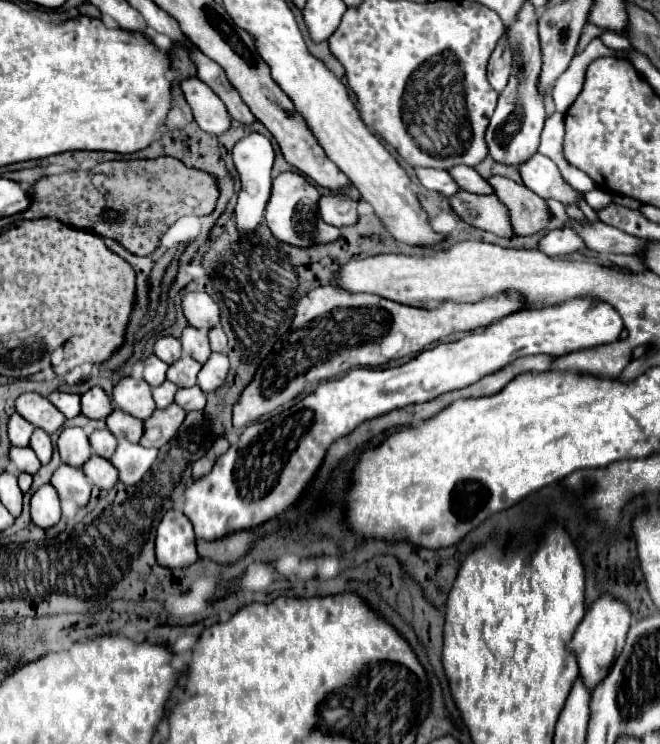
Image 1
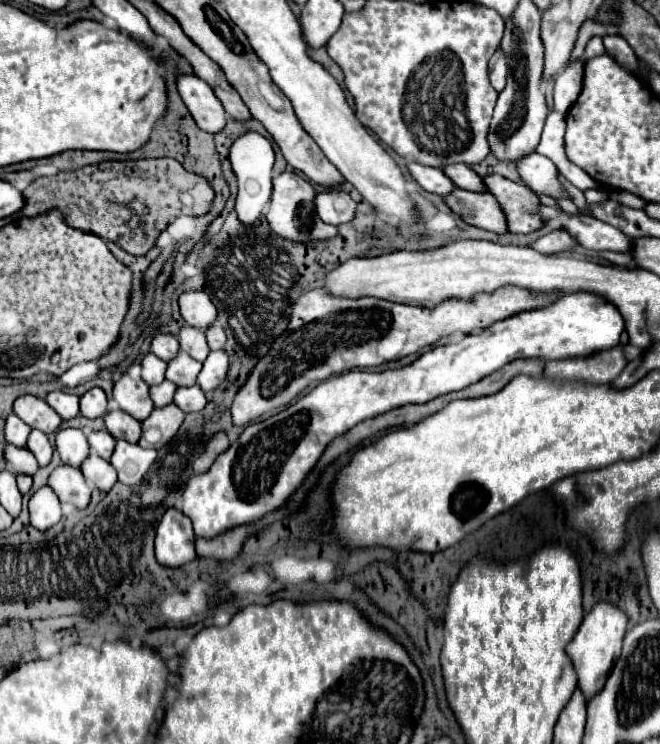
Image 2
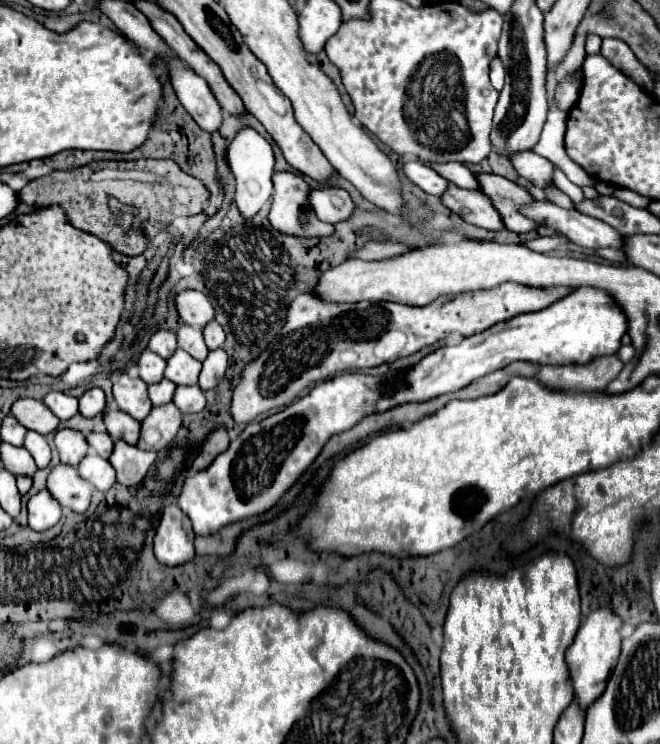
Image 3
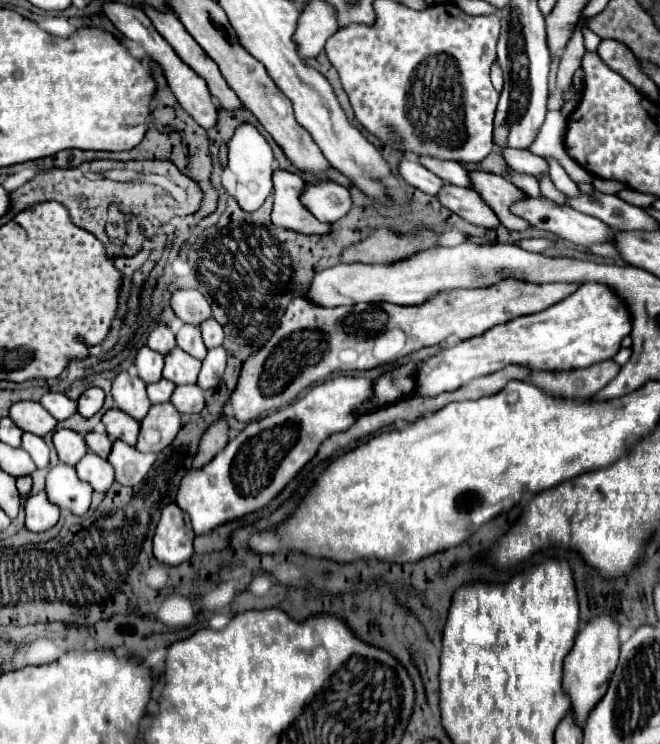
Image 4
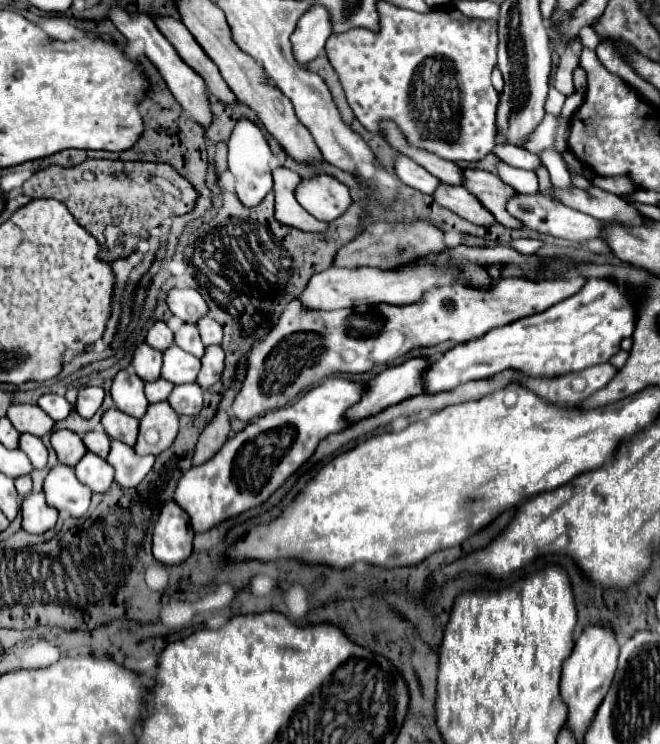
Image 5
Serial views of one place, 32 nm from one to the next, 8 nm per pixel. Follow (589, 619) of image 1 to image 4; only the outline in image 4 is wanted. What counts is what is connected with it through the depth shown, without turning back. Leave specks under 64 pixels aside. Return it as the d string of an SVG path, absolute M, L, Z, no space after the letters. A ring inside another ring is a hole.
M594 614L578 632L572 652L568 652L564 660L564 688L572 700L572 708L580 724L586 722L588 712L596 706L596 702L606 694L612 672L618 664L620 640L618 640L620 624L608 614Z

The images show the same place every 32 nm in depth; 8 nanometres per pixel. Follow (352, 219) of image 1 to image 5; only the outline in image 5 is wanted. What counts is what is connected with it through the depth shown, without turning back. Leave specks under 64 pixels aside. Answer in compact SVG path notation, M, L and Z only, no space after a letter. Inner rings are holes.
M326 174L302 180L296 190L296 198L314 218L322 222L336 220L352 204L348 188Z

